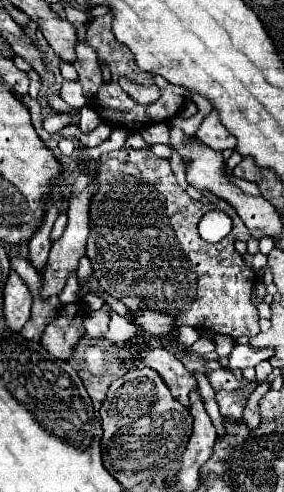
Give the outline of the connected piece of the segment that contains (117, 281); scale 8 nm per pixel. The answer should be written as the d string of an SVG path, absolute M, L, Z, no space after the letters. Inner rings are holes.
M119 149L103 155L99 161L99 191L91 201L91 233L87 243L87 257L99 285L131 311L147 307L171 313L177 319L177 327L189 325L233 339L241 335L255 337L259 333L259 311L251 303L255 271L251 271L235 251L235 241L249 239L249 231L239 215L225 201L203 205L191 199L175 181L169 161L153 155L151 149ZM211 209L225 211L233 219L231 233L219 243L203 241L197 231L199 219Z

